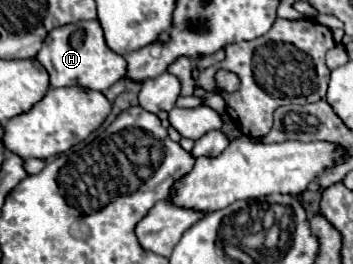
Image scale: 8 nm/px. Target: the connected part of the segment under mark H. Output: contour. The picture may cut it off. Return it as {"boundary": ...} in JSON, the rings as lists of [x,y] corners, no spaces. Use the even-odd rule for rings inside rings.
{"boundary":[[[97,19],[53,29],[45,39],[43,49],[37,53],[37,59],[49,71],[53,87],[79,85],[87,89],[107,91],[113,83],[125,77],[125,57],[117,55],[115,51],[109,51],[101,31],[101,23],[97,23]]]}

